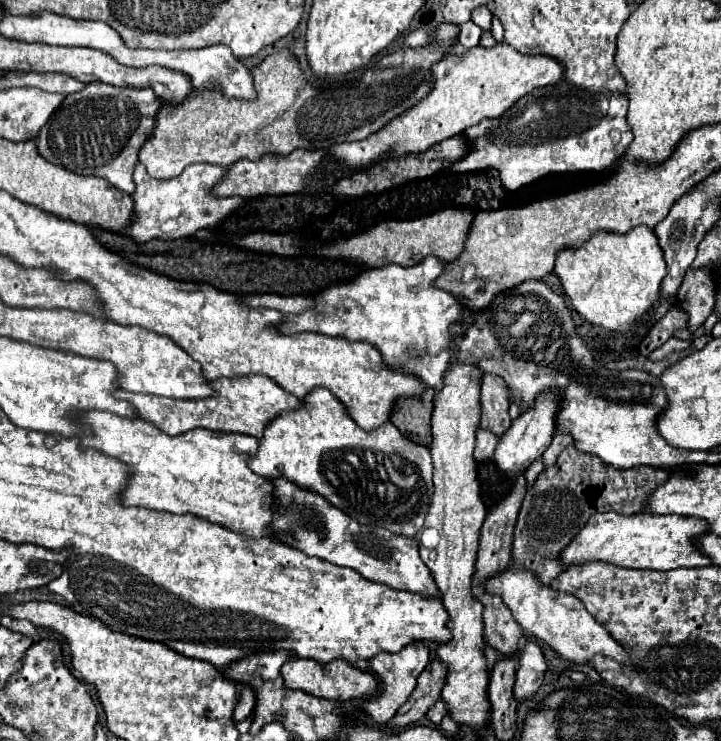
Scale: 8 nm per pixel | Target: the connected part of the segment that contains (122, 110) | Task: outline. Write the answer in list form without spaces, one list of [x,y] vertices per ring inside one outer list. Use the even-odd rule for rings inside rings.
[[[98,81],[88,83],[82,91],[68,95],[58,107],[58,111],[54,111],[54,115],[42,127],[36,139],[38,153],[46,161],[60,165],[72,173],[102,177],[112,187],[124,193],[132,193],[134,191],[132,171],[134,171],[134,165],[138,163],[138,151],[142,143],[154,133],[154,115],[158,113],[160,105],[162,101],[150,89],[118,89],[106,83],[98,83]]]

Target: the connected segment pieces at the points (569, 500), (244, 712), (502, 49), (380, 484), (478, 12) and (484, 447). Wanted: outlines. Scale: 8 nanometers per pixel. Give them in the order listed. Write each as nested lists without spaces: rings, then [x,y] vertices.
[[[570,443],[570,447],[558,455],[554,467],[546,467],[538,475],[522,501],[514,529],[514,561],[536,571],[542,583],[552,583],[552,579],[566,569],[558,563],[558,551],[562,551],[562,547],[578,535],[590,515],[600,511],[616,511],[620,515],[640,513],[642,503],[646,503],[646,495],[650,495],[650,491],[654,491],[654,487],[664,483],[668,477],[670,473],[666,469],[656,467],[610,467],[596,455],[582,453],[574,447],[574,443]]]
[[[238,683],[238,695],[240,695],[240,701],[234,709],[234,719],[244,721],[254,709],[254,693],[248,687],[242,687],[242,683]]]
[[[498,43],[492,49],[472,47],[462,55],[446,55],[446,59],[434,65],[436,85],[428,97],[418,105],[392,119],[380,131],[362,141],[336,143],[332,145],[332,157],[344,163],[344,167],[360,169],[370,167],[382,155],[404,155],[422,153],[430,145],[464,133],[468,127],[476,125],[486,117],[500,117],[518,99],[532,93],[538,87],[550,87],[564,81],[564,67],[560,61],[546,55],[522,55],[506,43]]]
[[[316,387],[302,401],[306,403],[302,411],[282,411],[282,415],[278,415],[278,419],[266,427],[256,455],[248,459],[248,467],[266,479],[284,475],[298,487],[320,493],[334,507],[342,509],[360,523],[372,523],[390,529],[396,535],[414,537],[424,523],[434,491],[430,449],[408,441],[392,423],[384,423],[378,427],[378,431],[364,431],[352,421],[344,405],[326,389]]]
[[[478,7],[474,9],[474,15],[472,15],[472,21],[484,29],[484,31],[490,31],[490,23],[492,23],[492,11],[488,7]]]
[[[478,427],[476,431],[476,449],[474,449],[474,459],[476,461],[486,461],[494,455],[496,443],[498,443],[498,435],[494,435],[490,429]]]

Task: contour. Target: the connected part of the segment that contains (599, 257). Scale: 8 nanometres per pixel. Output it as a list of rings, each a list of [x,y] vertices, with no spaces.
[[[638,225],[628,233],[608,233],[596,231],[582,247],[568,247],[556,255],[554,273],[560,279],[564,295],[570,299],[572,307],[590,323],[600,325],[608,331],[626,331],[634,321],[638,321],[654,303],[660,301],[660,283],[666,277],[666,263],[662,249],[658,247],[656,235],[646,227]]]

